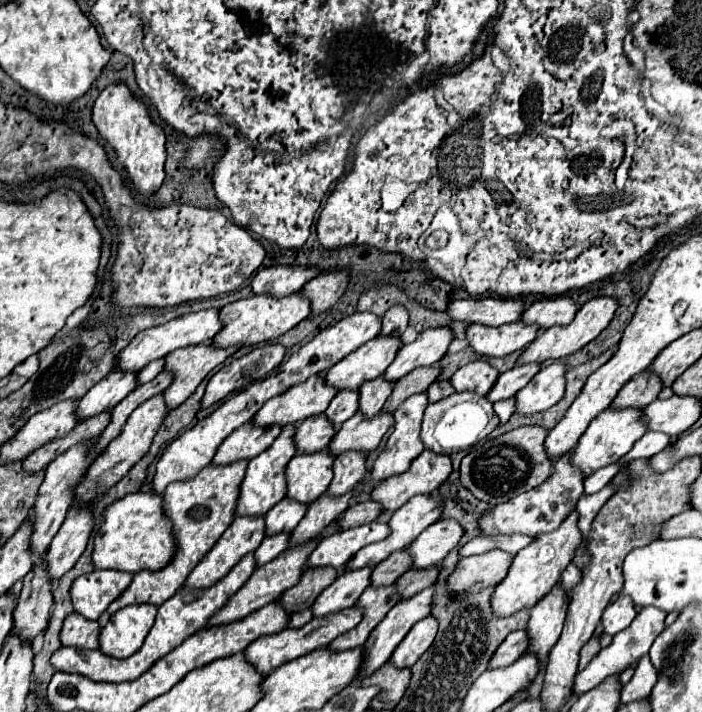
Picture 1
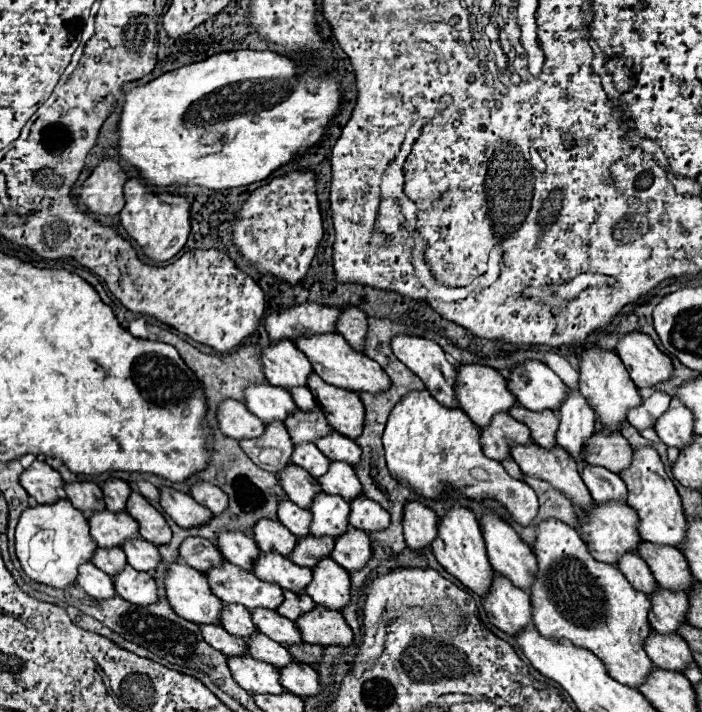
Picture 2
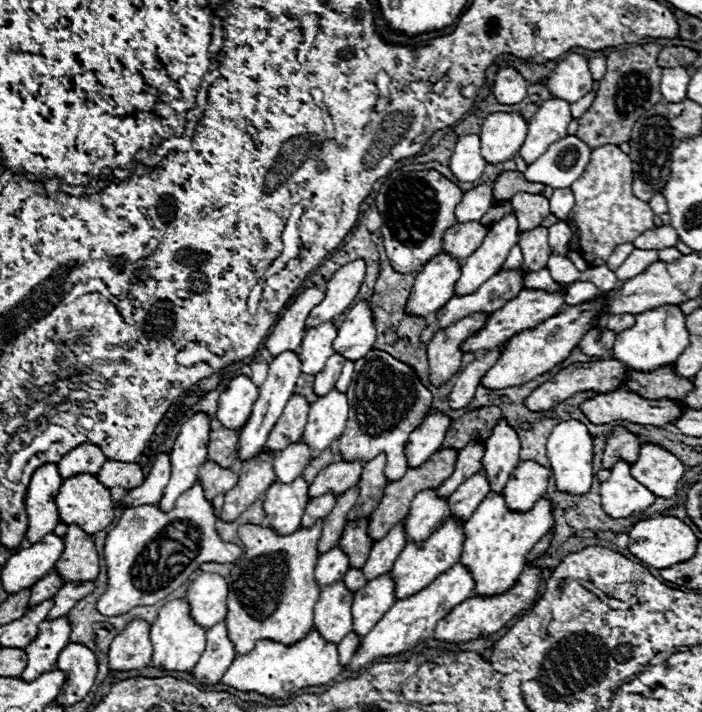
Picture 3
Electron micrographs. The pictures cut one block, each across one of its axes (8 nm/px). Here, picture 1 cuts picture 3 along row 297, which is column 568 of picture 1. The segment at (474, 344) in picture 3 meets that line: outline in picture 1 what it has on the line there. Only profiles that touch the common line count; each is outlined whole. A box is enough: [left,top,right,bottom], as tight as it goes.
[490,512,580,616]

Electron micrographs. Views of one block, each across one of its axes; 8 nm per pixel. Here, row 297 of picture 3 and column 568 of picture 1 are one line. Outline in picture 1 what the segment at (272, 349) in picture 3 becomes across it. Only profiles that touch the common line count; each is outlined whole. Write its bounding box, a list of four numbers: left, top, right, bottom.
[520,296,578,330]

